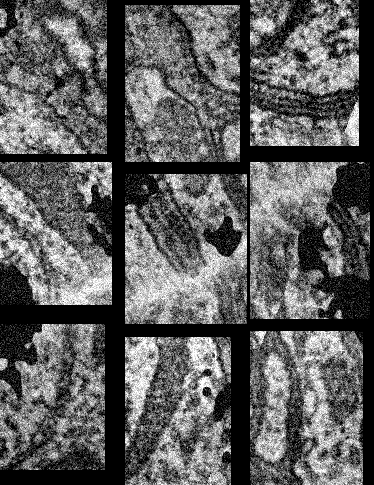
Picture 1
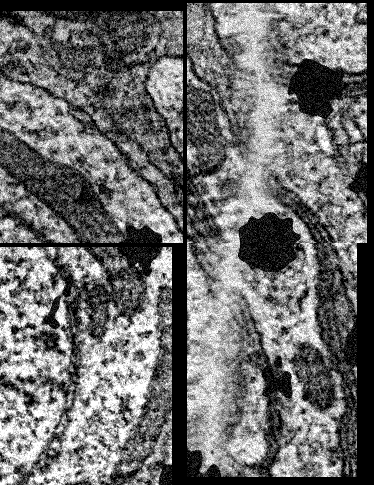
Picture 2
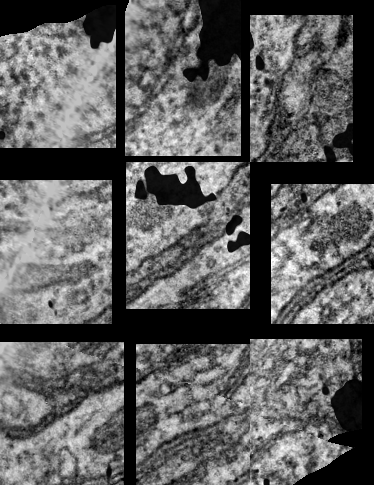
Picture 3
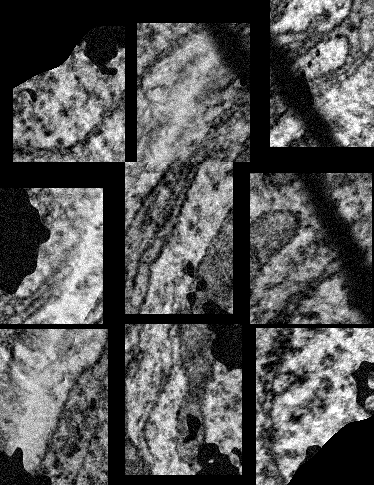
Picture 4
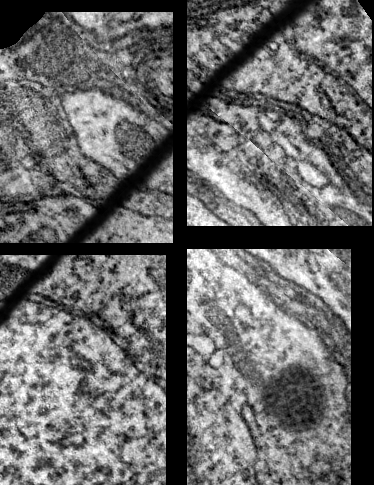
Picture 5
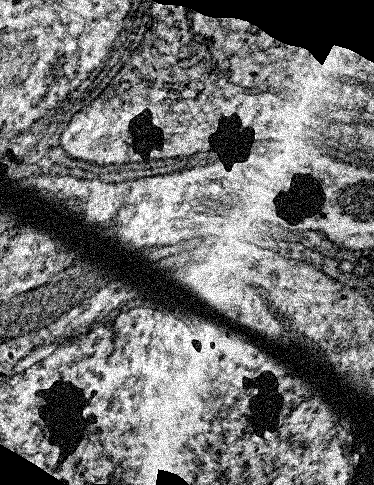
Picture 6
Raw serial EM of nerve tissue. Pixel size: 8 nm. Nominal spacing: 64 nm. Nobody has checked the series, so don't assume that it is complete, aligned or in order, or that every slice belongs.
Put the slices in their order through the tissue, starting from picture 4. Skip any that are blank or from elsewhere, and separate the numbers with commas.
4, 1, 2, 6, 3, 5

